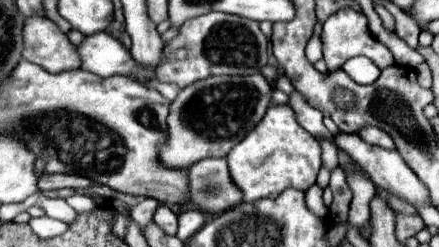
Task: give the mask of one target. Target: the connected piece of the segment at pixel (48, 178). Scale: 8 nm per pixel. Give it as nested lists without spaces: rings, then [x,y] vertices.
[[[42,174],[38,188],[44,190],[60,190],[60,188],[74,188],[74,190],[84,190],[92,186],[92,182],[84,176],[78,174]]]

